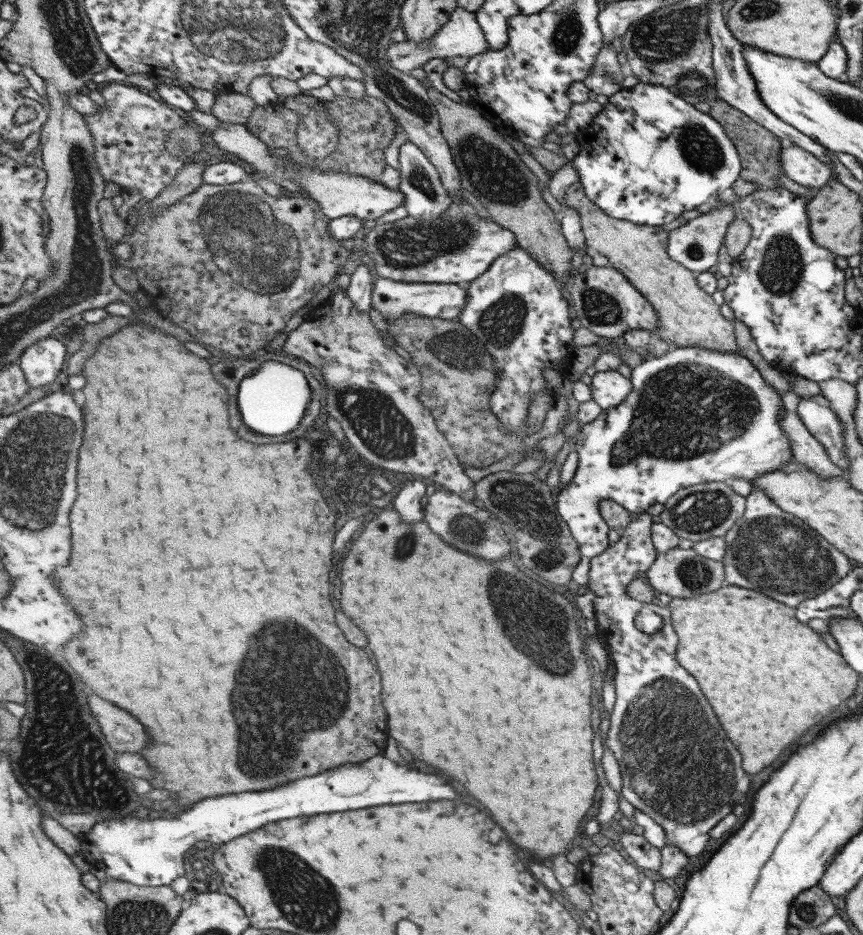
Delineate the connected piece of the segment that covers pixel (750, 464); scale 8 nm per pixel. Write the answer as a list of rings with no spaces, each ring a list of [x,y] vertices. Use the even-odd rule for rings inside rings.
[[[697,347],[677,348],[672,352],[663,354],[659,357],[649,357],[645,360],[631,366],[630,373],[631,390],[629,394],[619,403],[610,409],[603,409],[599,418],[580,428],[575,441],[575,450],[578,452],[579,462],[576,475],[572,478],[570,484],[561,484],[556,492],[558,509],[565,522],[570,526],[572,535],[579,543],[582,558],[580,564],[573,573],[572,580],[584,588],[589,581],[589,571],[591,571],[591,562],[593,558],[605,553],[613,542],[613,531],[607,522],[601,521],[600,502],[605,499],[613,499],[620,504],[625,510],[635,513],[643,513],[651,504],[663,504],[672,494],[675,494],[680,488],[687,488],[694,484],[702,482],[731,482],[734,478],[743,478],[743,480],[753,480],[762,474],[777,470],[785,466],[792,460],[792,450],[790,449],[787,435],[780,427],[780,414],[782,414],[783,403],[781,395],[773,389],[757,371],[757,368],[751,365],[751,362],[739,353],[722,353],[718,350],[707,350]]]

